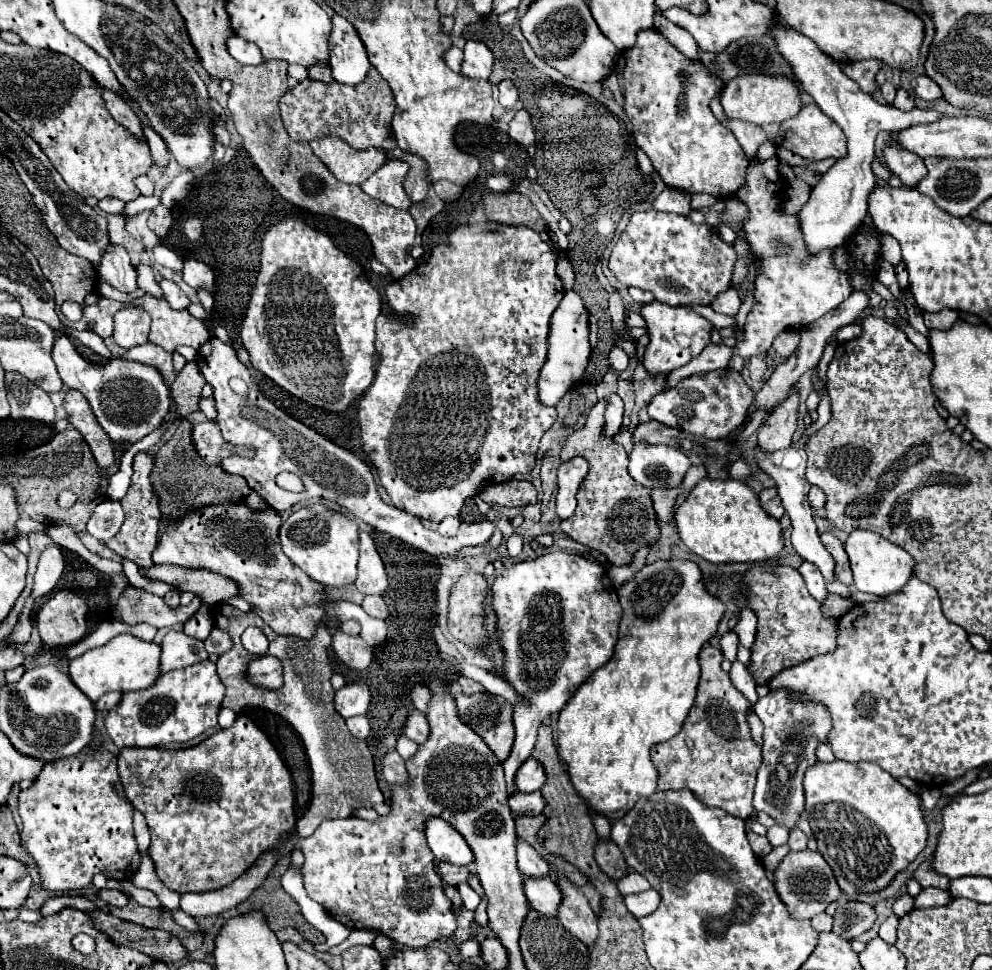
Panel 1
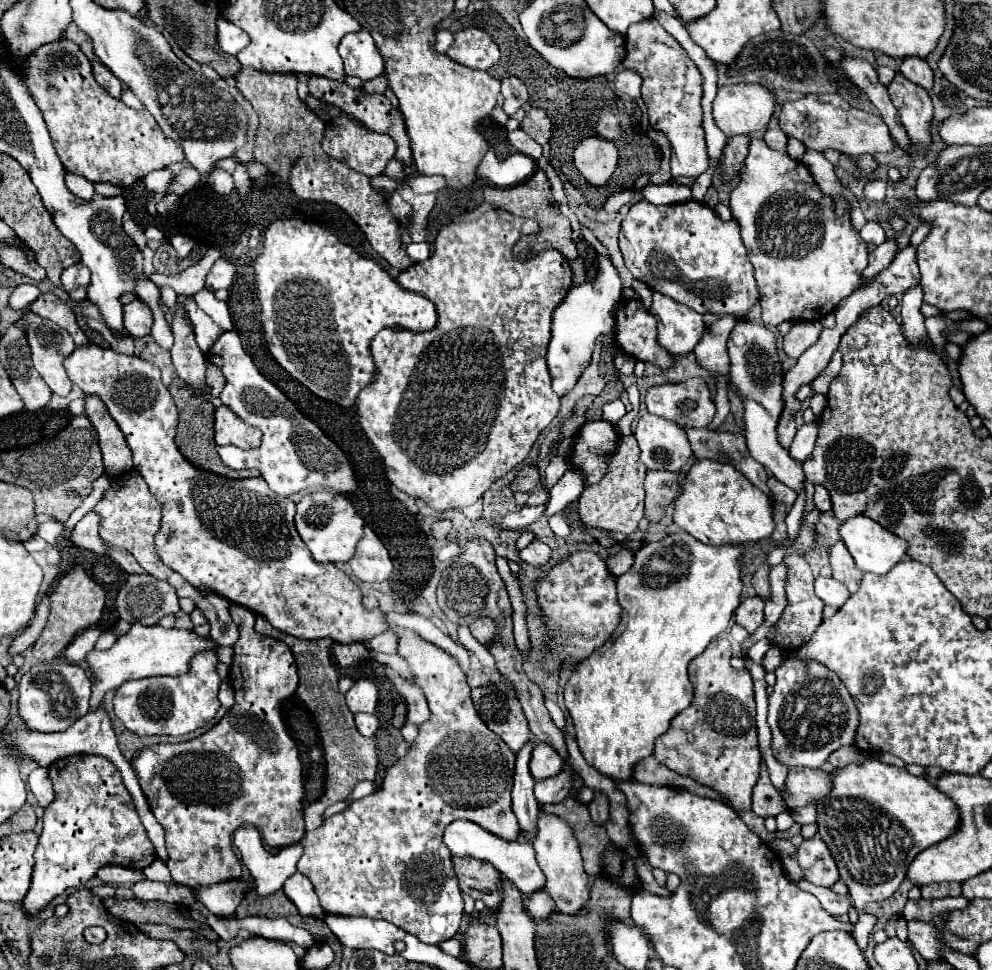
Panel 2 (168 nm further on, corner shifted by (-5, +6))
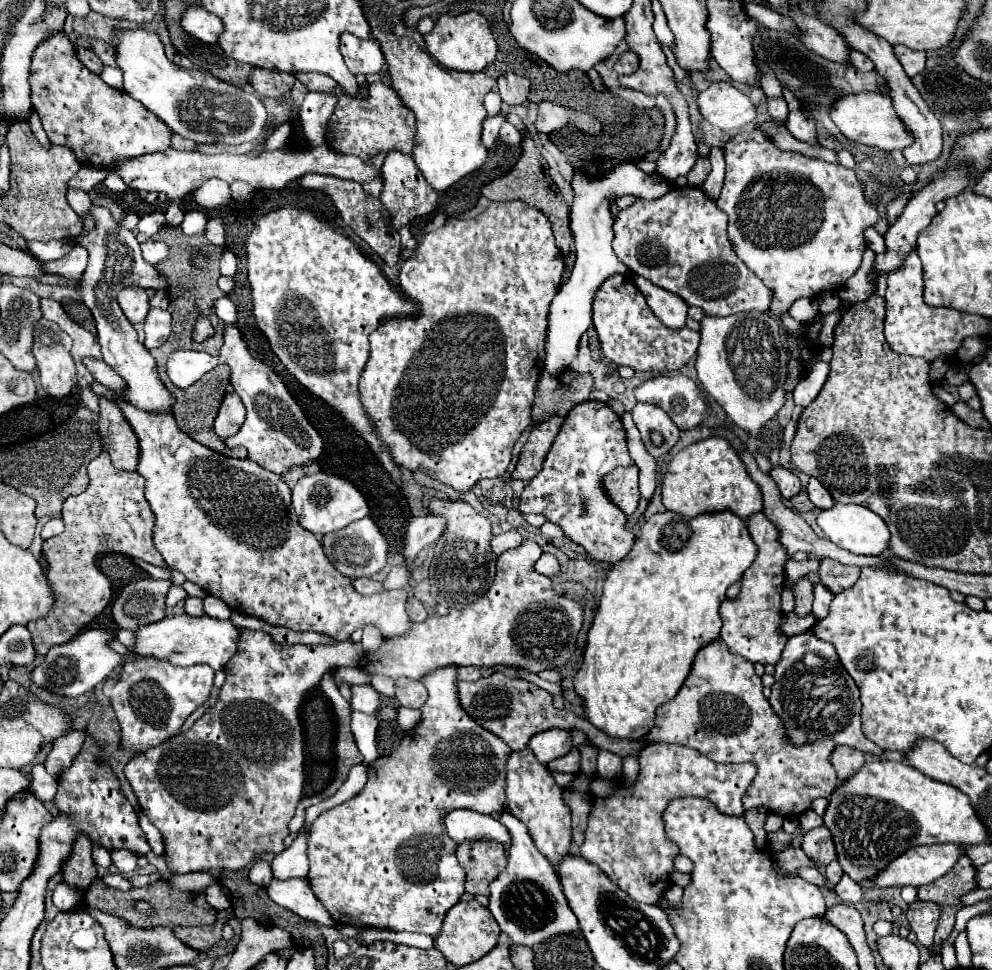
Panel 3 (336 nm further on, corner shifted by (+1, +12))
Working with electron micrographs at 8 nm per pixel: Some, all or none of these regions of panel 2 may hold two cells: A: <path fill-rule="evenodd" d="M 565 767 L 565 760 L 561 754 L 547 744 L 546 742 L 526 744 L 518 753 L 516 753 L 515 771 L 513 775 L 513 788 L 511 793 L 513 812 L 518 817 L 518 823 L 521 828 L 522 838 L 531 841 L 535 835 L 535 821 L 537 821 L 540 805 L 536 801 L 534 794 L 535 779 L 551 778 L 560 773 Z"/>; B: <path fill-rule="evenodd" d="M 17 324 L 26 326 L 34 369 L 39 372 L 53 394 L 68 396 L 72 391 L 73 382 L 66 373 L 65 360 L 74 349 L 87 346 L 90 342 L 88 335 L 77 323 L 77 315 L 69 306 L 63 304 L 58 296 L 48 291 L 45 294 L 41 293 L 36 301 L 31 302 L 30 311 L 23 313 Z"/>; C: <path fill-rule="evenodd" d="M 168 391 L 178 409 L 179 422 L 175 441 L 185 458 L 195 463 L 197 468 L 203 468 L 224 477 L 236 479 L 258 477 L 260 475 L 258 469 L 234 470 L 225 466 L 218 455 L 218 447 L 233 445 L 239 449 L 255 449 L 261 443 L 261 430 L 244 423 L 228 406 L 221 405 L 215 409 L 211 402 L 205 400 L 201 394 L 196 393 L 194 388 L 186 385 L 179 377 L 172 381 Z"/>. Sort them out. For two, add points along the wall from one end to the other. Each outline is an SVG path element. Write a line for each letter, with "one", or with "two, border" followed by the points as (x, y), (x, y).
A: two, border (534, 744), (528, 766), (529, 772), (535, 778)
B: two, border (30, 311), (50, 319), (65, 329), (73, 339), (76, 347)
C: two, border (215, 409), (213, 429), (214, 440), (218, 446)

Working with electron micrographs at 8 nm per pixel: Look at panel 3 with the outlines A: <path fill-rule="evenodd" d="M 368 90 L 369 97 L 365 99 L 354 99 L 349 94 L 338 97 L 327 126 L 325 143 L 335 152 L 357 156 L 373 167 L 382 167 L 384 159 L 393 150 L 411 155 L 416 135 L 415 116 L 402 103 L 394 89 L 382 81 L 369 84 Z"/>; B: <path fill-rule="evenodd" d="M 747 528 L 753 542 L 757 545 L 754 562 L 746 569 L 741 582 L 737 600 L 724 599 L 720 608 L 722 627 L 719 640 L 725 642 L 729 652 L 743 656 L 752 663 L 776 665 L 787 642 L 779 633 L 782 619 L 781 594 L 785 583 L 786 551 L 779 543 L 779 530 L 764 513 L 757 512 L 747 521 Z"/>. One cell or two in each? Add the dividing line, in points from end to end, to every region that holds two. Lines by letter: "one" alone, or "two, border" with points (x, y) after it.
A: one
B: one

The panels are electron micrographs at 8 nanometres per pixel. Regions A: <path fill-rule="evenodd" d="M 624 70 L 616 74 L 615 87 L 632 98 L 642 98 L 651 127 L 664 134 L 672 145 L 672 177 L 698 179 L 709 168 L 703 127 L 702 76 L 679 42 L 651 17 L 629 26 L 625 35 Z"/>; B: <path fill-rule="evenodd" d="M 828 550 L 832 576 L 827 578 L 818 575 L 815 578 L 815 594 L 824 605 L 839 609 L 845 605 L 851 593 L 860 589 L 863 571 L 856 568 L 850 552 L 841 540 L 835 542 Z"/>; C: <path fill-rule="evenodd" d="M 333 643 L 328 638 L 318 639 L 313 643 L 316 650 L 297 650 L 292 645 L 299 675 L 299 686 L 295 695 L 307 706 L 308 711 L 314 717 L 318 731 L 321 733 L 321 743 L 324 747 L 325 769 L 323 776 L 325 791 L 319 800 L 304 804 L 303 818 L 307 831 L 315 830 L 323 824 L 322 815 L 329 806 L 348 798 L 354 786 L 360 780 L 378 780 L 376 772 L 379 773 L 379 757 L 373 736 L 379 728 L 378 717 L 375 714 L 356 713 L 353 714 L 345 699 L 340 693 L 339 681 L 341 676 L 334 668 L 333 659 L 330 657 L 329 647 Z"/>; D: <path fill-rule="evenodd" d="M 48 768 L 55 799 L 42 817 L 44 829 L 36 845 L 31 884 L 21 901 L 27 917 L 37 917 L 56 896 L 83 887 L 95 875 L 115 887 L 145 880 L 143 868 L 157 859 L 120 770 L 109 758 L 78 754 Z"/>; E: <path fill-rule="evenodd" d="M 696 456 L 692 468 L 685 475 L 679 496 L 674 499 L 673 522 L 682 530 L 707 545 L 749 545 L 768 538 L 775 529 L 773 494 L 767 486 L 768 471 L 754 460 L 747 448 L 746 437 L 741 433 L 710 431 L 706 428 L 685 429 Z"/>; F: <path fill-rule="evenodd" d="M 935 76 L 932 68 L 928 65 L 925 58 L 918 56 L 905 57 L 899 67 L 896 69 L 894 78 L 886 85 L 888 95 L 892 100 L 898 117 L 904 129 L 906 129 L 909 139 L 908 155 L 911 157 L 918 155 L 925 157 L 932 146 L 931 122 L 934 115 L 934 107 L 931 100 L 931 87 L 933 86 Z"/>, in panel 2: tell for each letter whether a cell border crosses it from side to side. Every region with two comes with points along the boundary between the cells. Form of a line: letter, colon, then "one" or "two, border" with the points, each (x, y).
A: two, border (625, 69), (633, 69), (641, 78), (639, 88), (641, 96)
B: two, border (830, 577), (839, 581), (850, 593)
C: two, border (353, 714), (357, 731), (361, 735), (372, 738)
D: two, border (141, 870), (125, 865), (107, 863), (96, 874)
E: two, border (697, 459), (708, 457), (731, 463), (751, 483), (772, 499)
F: two, border (896, 69), (913, 82), (929, 92)

